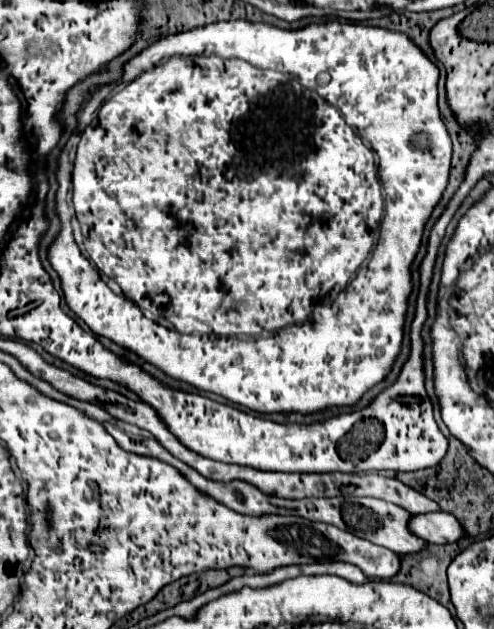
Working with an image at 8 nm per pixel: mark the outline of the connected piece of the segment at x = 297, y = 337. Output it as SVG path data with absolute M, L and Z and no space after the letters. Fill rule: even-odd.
M239 18L239 20L227 20L227 22L223 22L223 20L219 20L219 22L213 22L213 24L207 24L207 26L197 26L197 28L193 28L193 30L187 30L187 32L177 32L177 34L171 34L171 36L165 36L165 38L161 38L161 40L157 40L157 42L153 42L153 44L149 44L149 46L147 46L147 48L145 48L145 50L143 50L143 52L139 52L139 54L137 54L137 56L133 56L133 58L131 58L131 60L129 60L129 62L127 62L127 64L125 64L125 66L123 66L123 76L121 76L121 78L119 78L119 80L117 80L117 82L113 82L113 84L105 84L105 86L99 86L99 88L97 88L97 90L96 90L96 91L95 91L95 93L94 93L94 94L95 94L95 95L93 95L93 96L91 96L91 98L90 98L90 99L89 99L89 100L87 100L87 101L86 101L86 103L84 103L84 104L83 104L83 107L82 107L82 109L81 109L81 111L80 111L80 112L79 112L79 113L78 113L78 125L77 125L77 129L76 129L76 131L77 131L77 133L78 133L78 131L79 131L79 132L80 132L80 130L81 130L81 131L83 131L83 134L81 134L81 142L79 142L79 146L77 146L77 147L74 147L74 146L73 146L73 135L72 135L72 136L71 136L71 137L70 137L70 139L69 139L69 140L68 140L68 142L67 142L67 143L66 143L66 145L65 145L65 147L64 147L64 148L63 148L63 149L62 149L62 151L61 151L61 153L60 153L60 154L59 154L59 160L57 160L57 182L59 182L59 188L57 188L57 194L55 194L55 212L57 212L57 216L59 216L59 220L61 220L61 230L59 230L59 234L57 234L57 238L55 238L55 240L53 240L53 244L51 244L51 246L49 246L49 252L47 252L47 258L49 258L49 262L51 262L51 266L53 266L53 270L55 270L55 272L57 272L57 274L59 274L59 278L61 278L61 288L63 288L63 294L65 294L65 300L67 300L67 306L69 306L69 308L71 308L71 310L73 310L73 312L75 312L75 314L77 314L77 316L79 316L79 318L81 318L81 320L83 320L83 322L85 322L85 324L87 324L87 326L89 326L89 328L91 328L91 332L93 332L93 334L97 334L97 336L105 336L105 338L109 338L109 340L111 340L111 342L115 342L115 344L117 344L117 346L121 346L121 348L125 348L125 350L129 350L129 352L133 352L133 354L137 354L137 356L139 356L139 358L141 358L141 360L145 360L145 362L149 362L149 364L153 364L153 366L155 366L155 368L159 368L159 370L161 370L161 372L165 372L165 374L167 374L167 376L171 376L171 378L175 378L175 380L181 380L181 382L187 382L187 384L191 384L191 386L195 386L195 388L197 388L197 390L203 390L203 392L211 392L211 394L217 394L217 396L223 396L223 398L227 398L227 400L231 400L231 402L233 402L233 404L239 404L239 406L245 406L245 408L249 408L249 410L253 410L253 412L259 412L259 414L275 414L275 412L279 412L279 414L291 414L291 412L299 412L299 414L315 414L315 412L321 412L321 410L325 410L325 408L331 408L331 406L353 406L353 404L357 404L357 402L359 402L359 400L361 400L361 396L363 396L363 394L365 394L365 392L367 392L367 390L371 390L371 388L373 388L373 386L375 386L375 384L379 384L379 382L383 382L383 380L385 380L385 378L387 378L387 376L389 376L389 372L391 372L391 368L393 368L393 364L395 364L395 360L397 360L397 356L399 356L399 352L401 352L401 342L403 342L403 324L405 324L405 314L407 314L407 302L409 302L409 296L411 296L411 290L413 290L413 282L411 282L411 264L413 264L413 260L415 260L415 256L417 256L417 252L419 252L419 246L421 246L421 238L423 238L423 230L425 230L425 224L427 224L427 220L429 220L429 218L431 218L431 214L433 214L433 210L435 210L435 206L437 206L437 204L439 204L439 200L441 200L441 196L443 196L443 192L445 192L445 188L447 188L447 184L449 184L449 170L451 170L451 156L453 156L453 144L451 144L451 136L449 136L449 132L447 132L447 128L445 128L445 124L443 124L443 120L441 120L441 112L439 112L439 104L437 104L437 100L439 100L439 92L437 92L437 82L439 82L439 68L437 68L437 64L435 64L435 62L433 62L433 60L431 60L431 58L429 58L429 56L427 56L427 54L425 54L425 52L423 52L423 50L421 50L421 48L419 48L419 46L417 46L417 44L415 44L415 42L413 42L413 40L411 40L411 38L409 38L409 36L407 36L407 34L401 34L401 32L397 32L397 30L389 30L389 28L379 28L379 26L363 26L363 24L345 24L345 22L339 22L339 20L317 20L317 22L311 22L311 24L307 24L307 26L303 26L303 28L297 28L297 30L291 30L291 28L279 28L279 26L273 26L273 24L267 24L267 22L253 22L253 20L241 20L241 18ZM321 74L327 74L327 78L329 78L329 80L327 80L327 82L321 82L321 78L319 78L319 76L321 76ZM117 84L127 84L127 86L125 86L125 88L123 88L123 90L121 90L121 92L117 92L117 94L115 94L115 96L113 96L113 98L109 98L109 96L110 96L110 94L111 94L111 91L112 91L112 90L113 90L113 88L117 88ZM347 122L349 122L349 124L353 124L353 126L357 126L357 128L359 128L359 130L361 130L361 132L363 132L363 134L365 134L365 136L367 136L367 138L369 138L369 140L371 140L371 144L373 144L373 150L375 150L375 152L377 152L377 154L379 154L379 172L377 172L377 166L375 166L375 152L373 152L373 150L371 150L371 144L369 144L369 142L367 142L367 140L363 140L363 136L361 136L361 132L359 132L359 130L357 130L357 128L353 128L353 126L349 126L349 124L347 124ZM73 215L75 215L75 216L77 216L77 220L79 220L79 226L81 226L81 232L83 232L83 244L85 244L85 250L87 250L87 252L89 252L89 258L91 258L91 260L93 260L93 264L95 264L95 266L93 266L93 264L91 264L91 262L89 262L89 260L87 260L87 258L85 258L85 256L83 256L83 254L81 254L81 250L79 250L79 246L77 246L77 244L75 244L75 238L73 238L73 229L72 229L72 227L71 227L71 222L70 222L70 221L71 221L71 218L72 218L72 216L73 216ZM99 272L103 272L103 274L105 274L105 276L107 276L107 278L111 278L111 280L115 280L115 282L117 282L117 284L119 284L119 288L121 288L121 292L123 292L123 294L119 294L119 296L117 296L117 294L115 294L115 292L113 292L113 290L111 290L111 288L109 288L109 286L107 286L107 284L105 284L105 282L103 282L103 280L101 280L101 276L99 276Z

